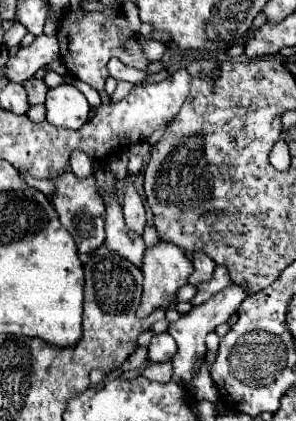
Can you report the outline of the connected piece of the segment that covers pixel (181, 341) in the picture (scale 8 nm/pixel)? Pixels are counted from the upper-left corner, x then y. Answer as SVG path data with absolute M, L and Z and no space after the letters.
M231 284L227 286L227 290L221 290L219 294L215 294L211 300L207 300L205 304L199 304L199 306L193 306L181 320L169 324L169 334L177 340L177 346L179 346L179 352L173 356L171 360L171 366L173 366L173 380L177 384L183 384L187 386L191 382L191 368L193 364L205 356L205 336L209 332L213 332L219 324L227 322L229 316L233 312L237 312L237 308L241 306L241 302L247 298L247 288L241 286L241 284Z

